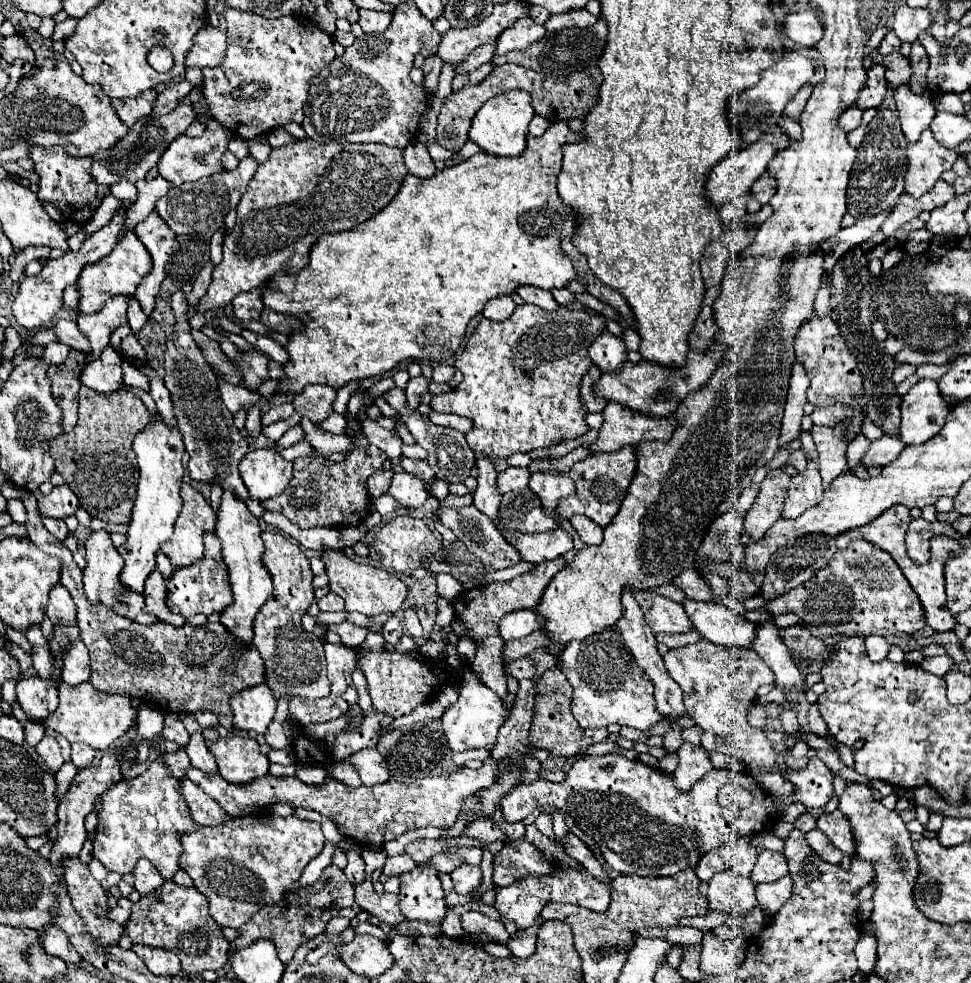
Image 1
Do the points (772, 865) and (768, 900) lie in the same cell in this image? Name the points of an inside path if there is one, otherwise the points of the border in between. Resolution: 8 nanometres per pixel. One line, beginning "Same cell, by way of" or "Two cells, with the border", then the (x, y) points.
Two cells, with the border (756, 883), (774, 882), (777, 881), (779, 878), (785, 877), (788, 873)

